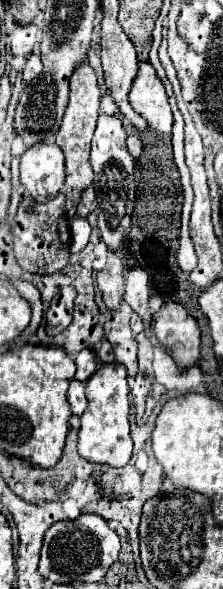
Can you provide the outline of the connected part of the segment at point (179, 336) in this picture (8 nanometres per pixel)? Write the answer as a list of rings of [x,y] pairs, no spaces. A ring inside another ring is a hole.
[[[166,302],[154,316],[154,334],[168,348],[180,368],[190,368],[200,358],[200,328],[178,302]]]

